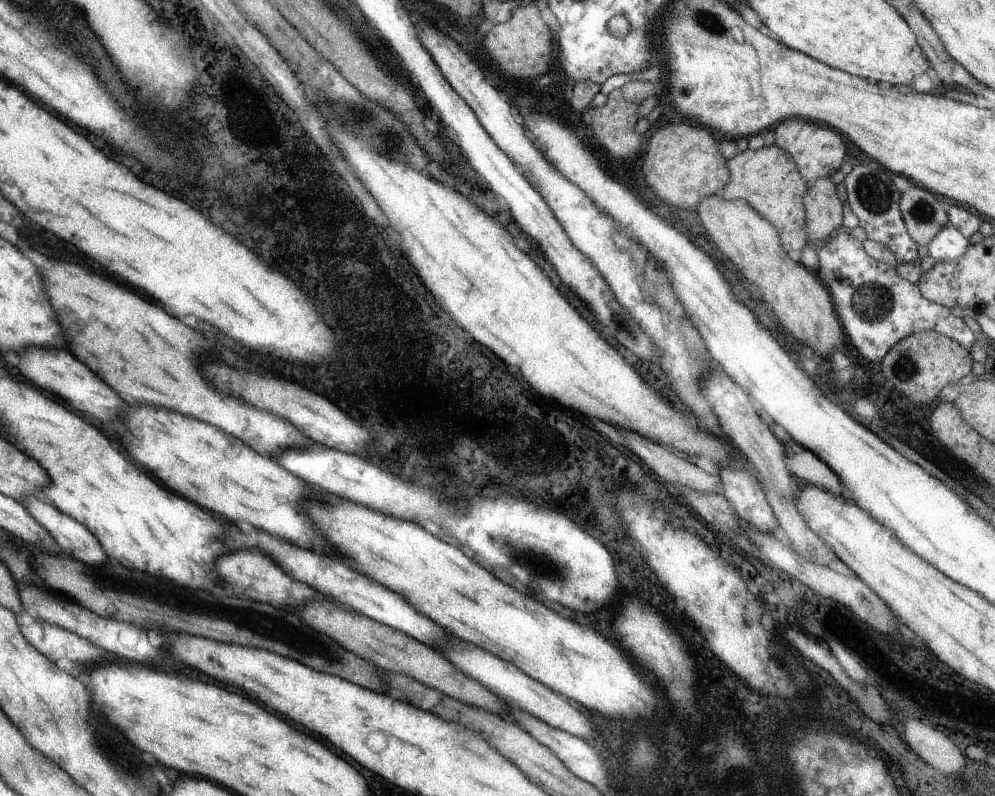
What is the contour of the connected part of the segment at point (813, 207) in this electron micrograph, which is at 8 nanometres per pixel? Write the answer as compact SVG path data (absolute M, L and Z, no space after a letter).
M822 177L809 184L803 205L807 237L818 245L843 224L843 202L838 199L836 185L830 177Z

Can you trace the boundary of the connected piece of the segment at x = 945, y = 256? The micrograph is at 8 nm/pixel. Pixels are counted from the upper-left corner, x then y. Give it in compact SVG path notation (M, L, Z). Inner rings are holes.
M943 226L929 242L929 255L936 261L957 259L971 245L970 238L955 226Z

